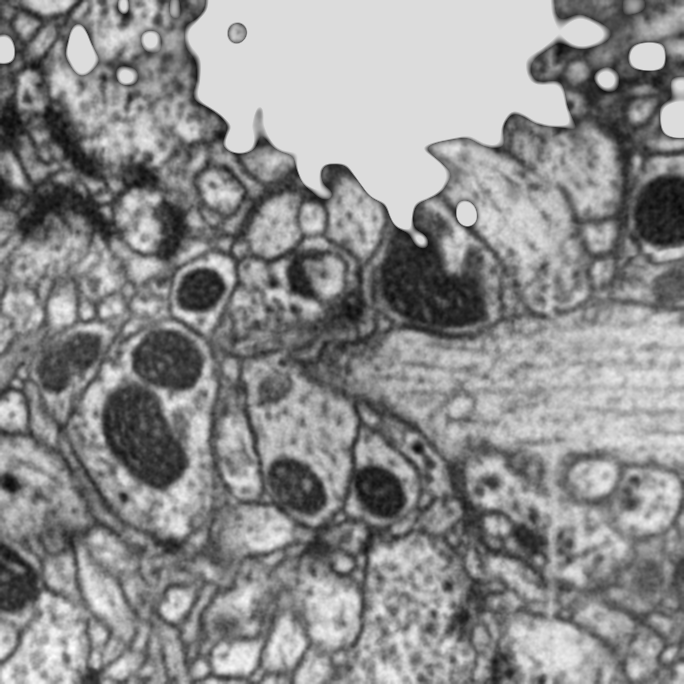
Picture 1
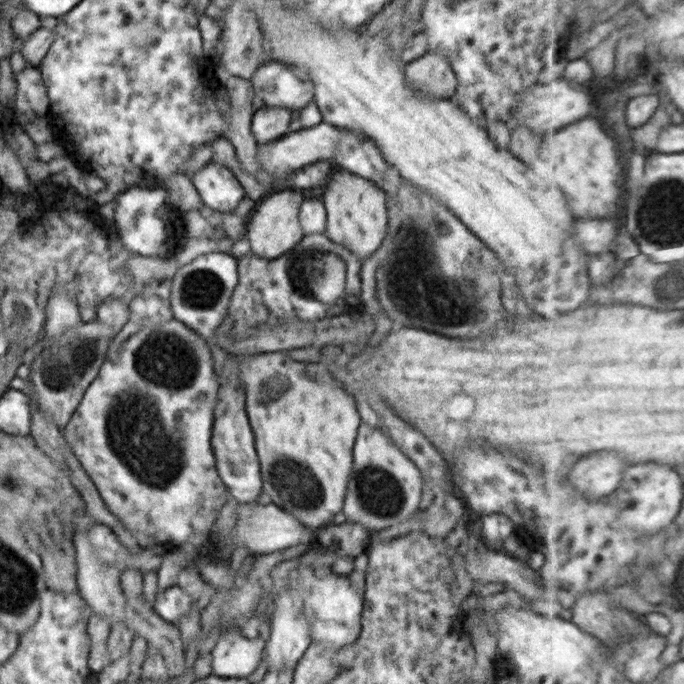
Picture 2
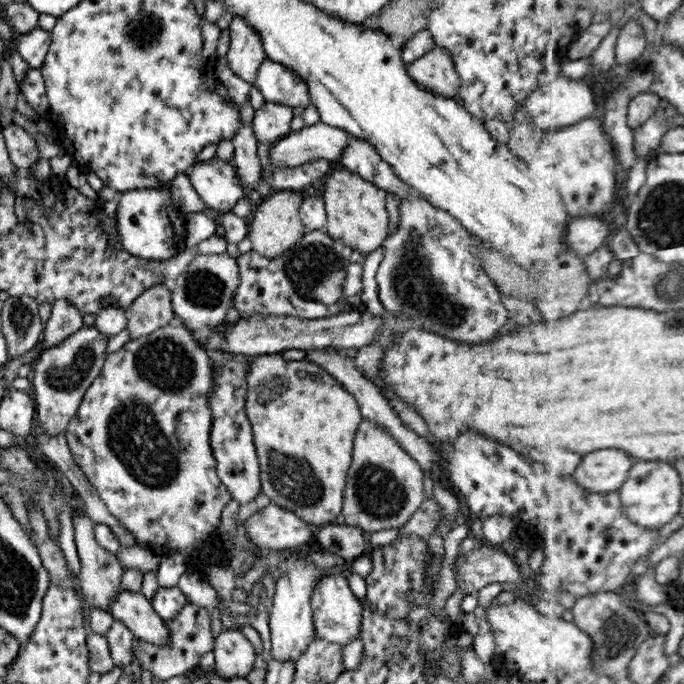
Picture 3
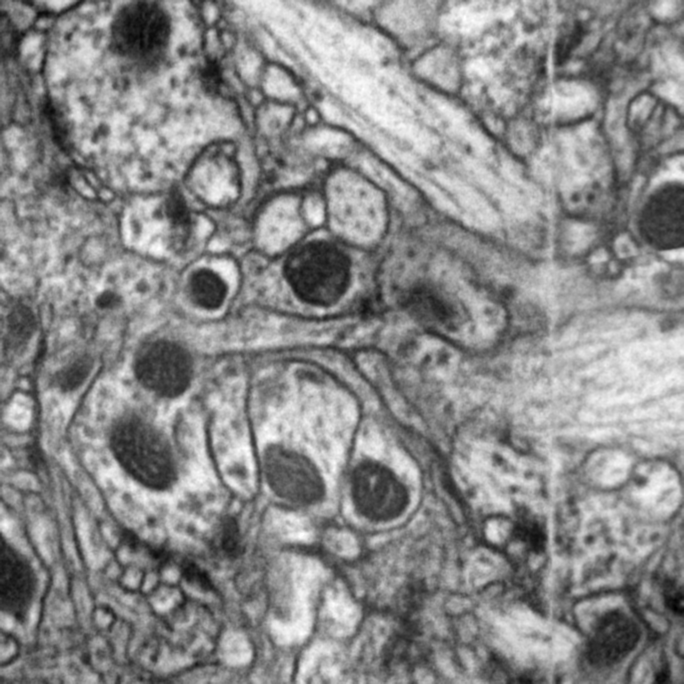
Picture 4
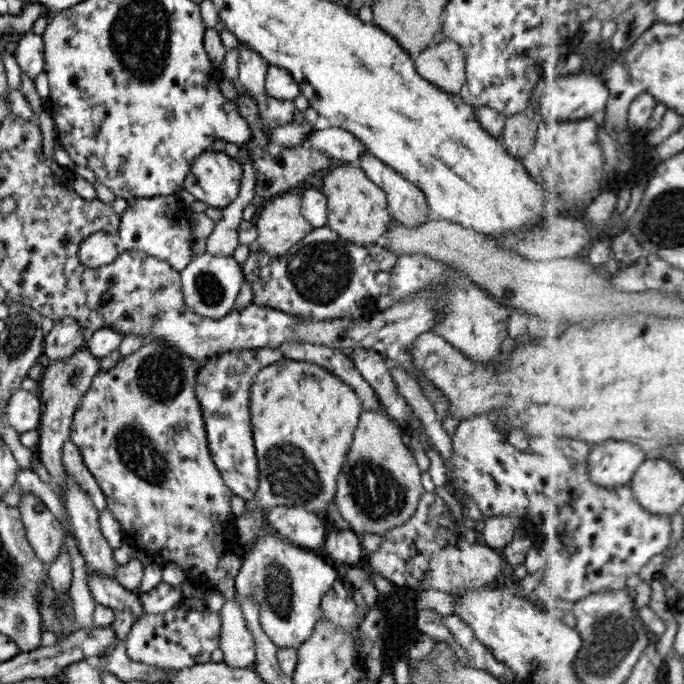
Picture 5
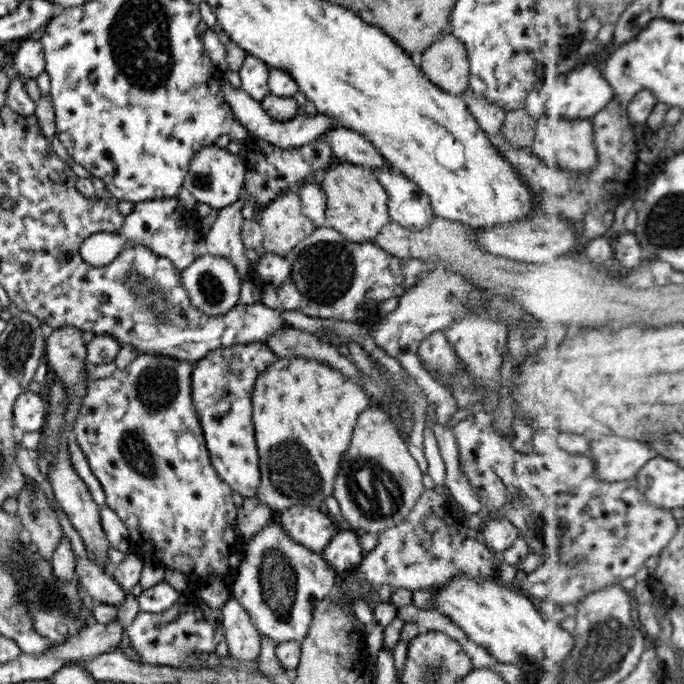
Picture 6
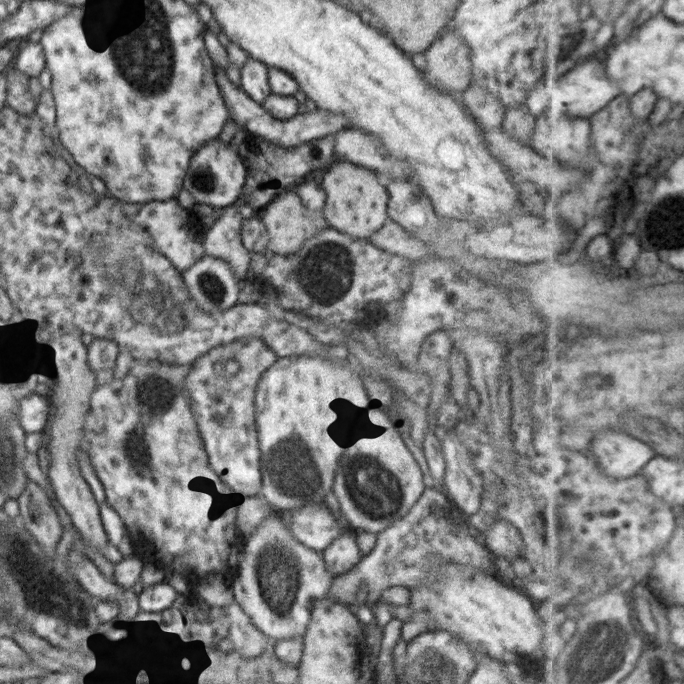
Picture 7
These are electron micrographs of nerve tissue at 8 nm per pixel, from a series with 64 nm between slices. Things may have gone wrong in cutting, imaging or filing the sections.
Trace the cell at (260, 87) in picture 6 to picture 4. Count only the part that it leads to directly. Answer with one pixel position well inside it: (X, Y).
(249, 62)

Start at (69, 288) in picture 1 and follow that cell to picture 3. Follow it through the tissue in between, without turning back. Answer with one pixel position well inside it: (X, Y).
(65, 320)

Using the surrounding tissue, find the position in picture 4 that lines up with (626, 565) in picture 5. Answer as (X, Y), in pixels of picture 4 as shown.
(626, 565)

